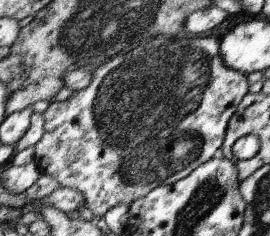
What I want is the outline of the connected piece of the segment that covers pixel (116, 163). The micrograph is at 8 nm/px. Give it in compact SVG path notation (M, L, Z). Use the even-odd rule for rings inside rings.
M151 38L125 54L117 54L91 70L93 80L63 102L51 102L43 112L43 136L35 144L33 162L39 172L59 182L59 188L79 190L95 220L119 202L135 202L147 192L189 176L223 146L229 118L249 92L245 74L227 68L219 56L217 38Z

